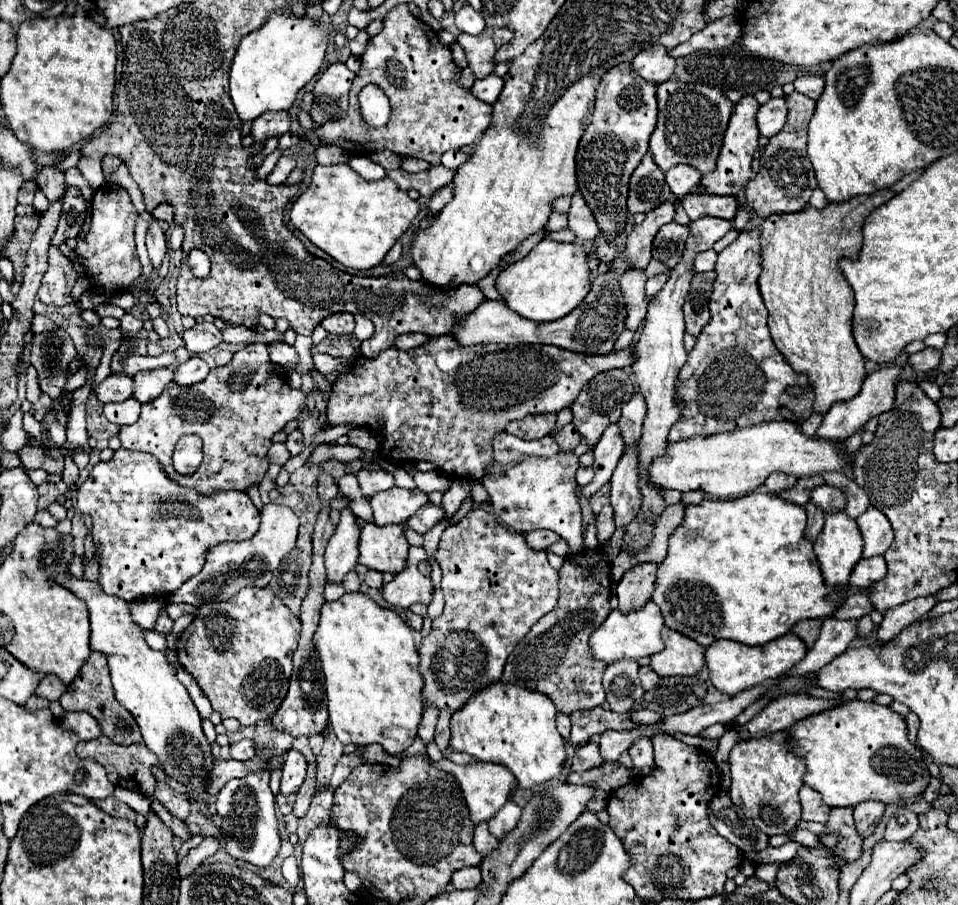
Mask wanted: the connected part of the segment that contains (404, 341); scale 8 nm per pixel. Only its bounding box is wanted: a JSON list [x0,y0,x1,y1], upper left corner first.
[394,334,430,348]

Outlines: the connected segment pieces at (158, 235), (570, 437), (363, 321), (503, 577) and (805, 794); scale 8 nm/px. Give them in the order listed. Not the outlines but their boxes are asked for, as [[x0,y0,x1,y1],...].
[[146,220,168,270],[554,424,580,452],[354,314,374,340],[418,510,558,714],[800,786,830,822]]

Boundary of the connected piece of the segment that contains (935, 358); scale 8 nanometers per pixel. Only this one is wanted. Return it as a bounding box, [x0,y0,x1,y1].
[908,348,942,374]

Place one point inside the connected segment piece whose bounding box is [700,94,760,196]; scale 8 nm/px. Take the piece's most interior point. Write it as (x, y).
(732, 171)

